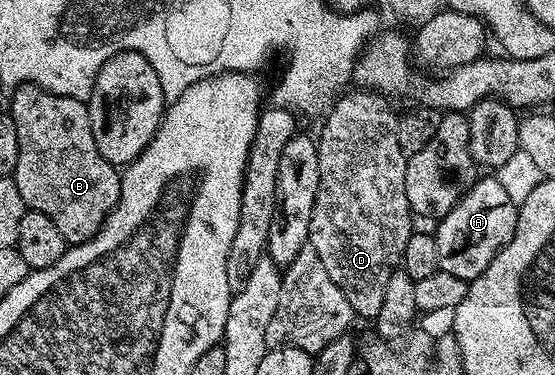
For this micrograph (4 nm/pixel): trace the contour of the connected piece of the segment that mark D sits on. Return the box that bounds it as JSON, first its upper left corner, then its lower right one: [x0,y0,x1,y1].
[308,88,412,320]

